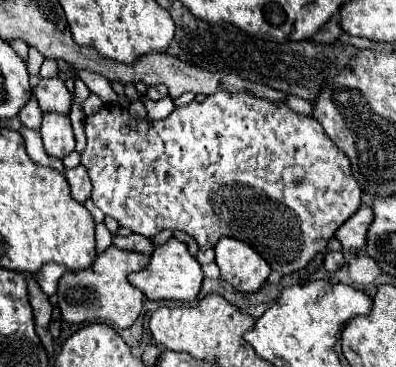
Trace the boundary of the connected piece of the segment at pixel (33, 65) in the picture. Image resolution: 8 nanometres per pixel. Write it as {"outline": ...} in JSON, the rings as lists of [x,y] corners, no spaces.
{"outline":[[[30,47],[30,49],[28,49],[28,61],[26,61],[26,63],[28,63],[28,73],[30,73],[30,75],[38,75],[42,61],[44,61],[44,55],[38,53],[36,47]]]}

